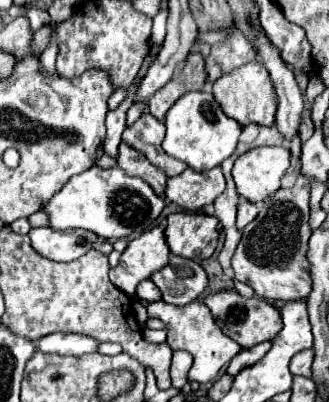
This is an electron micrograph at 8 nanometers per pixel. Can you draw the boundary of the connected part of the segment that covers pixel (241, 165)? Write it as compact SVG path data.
M256 147L240 155L234 163L232 177L240 197L250 203L264 201L280 189L280 179L290 167L288 147Z

